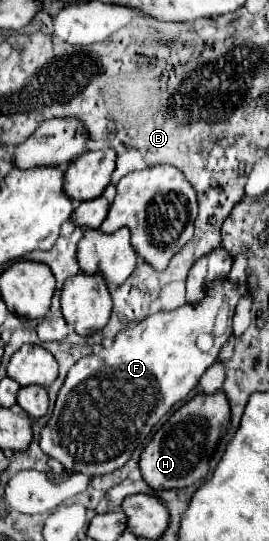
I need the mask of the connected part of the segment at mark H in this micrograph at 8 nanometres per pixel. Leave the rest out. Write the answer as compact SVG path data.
M220 391L212 395L196 395L184 403L172 417L156 431L152 441L140 455L142 479L150 489L182 489L198 483L208 473L208 461L230 421L230 405Z

